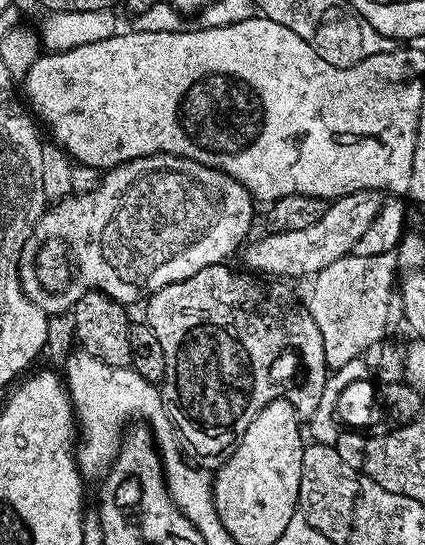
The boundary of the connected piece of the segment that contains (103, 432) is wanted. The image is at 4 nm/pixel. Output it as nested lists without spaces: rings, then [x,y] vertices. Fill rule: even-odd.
[[[73,350],[66,358],[63,376],[67,381],[69,402],[73,406],[75,424],[79,429],[75,448],[79,453],[76,462],[82,477],[100,477],[106,471],[111,457],[121,446],[127,428],[125,419],[128,416],[142,416],[149,420],[145,422],[158,445],[178,443],[179,433],[174,417],[165,406],[164,395],[159,391],[158,385],[144,380],[133,367],[107,366],[90,354]]]

